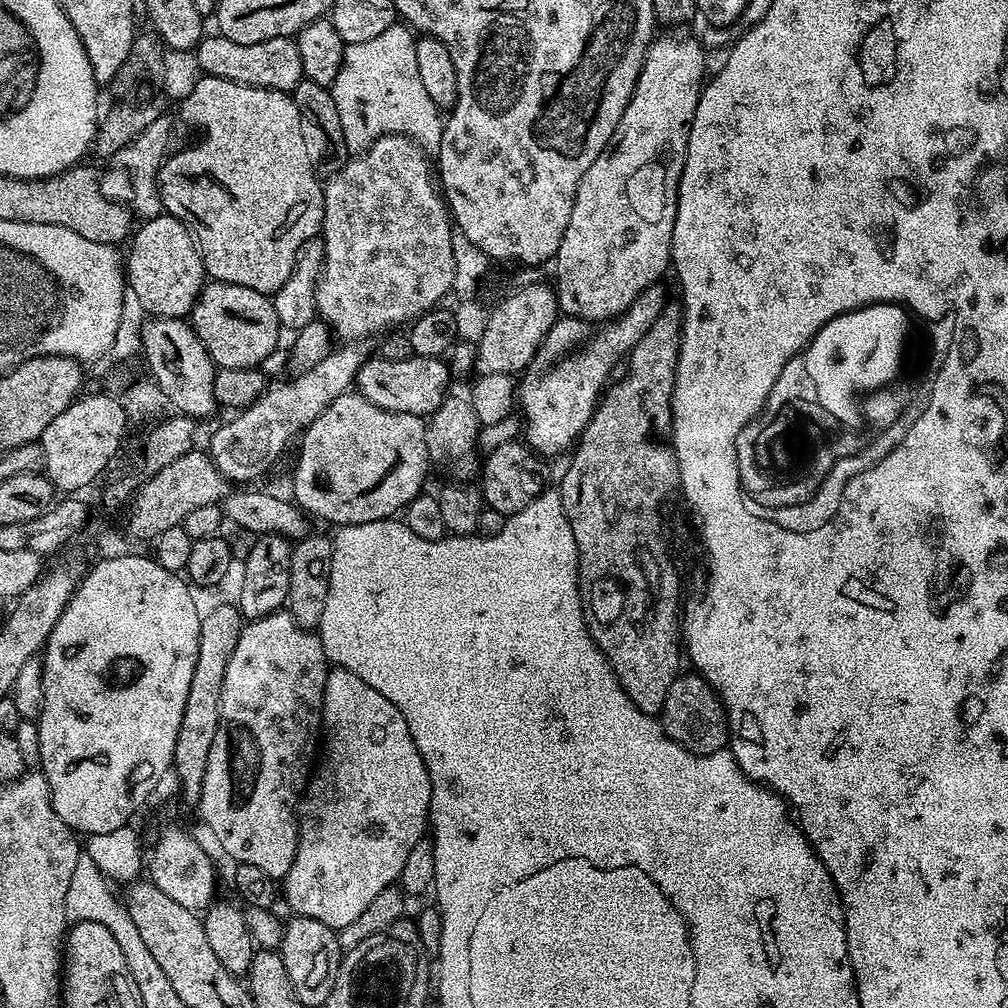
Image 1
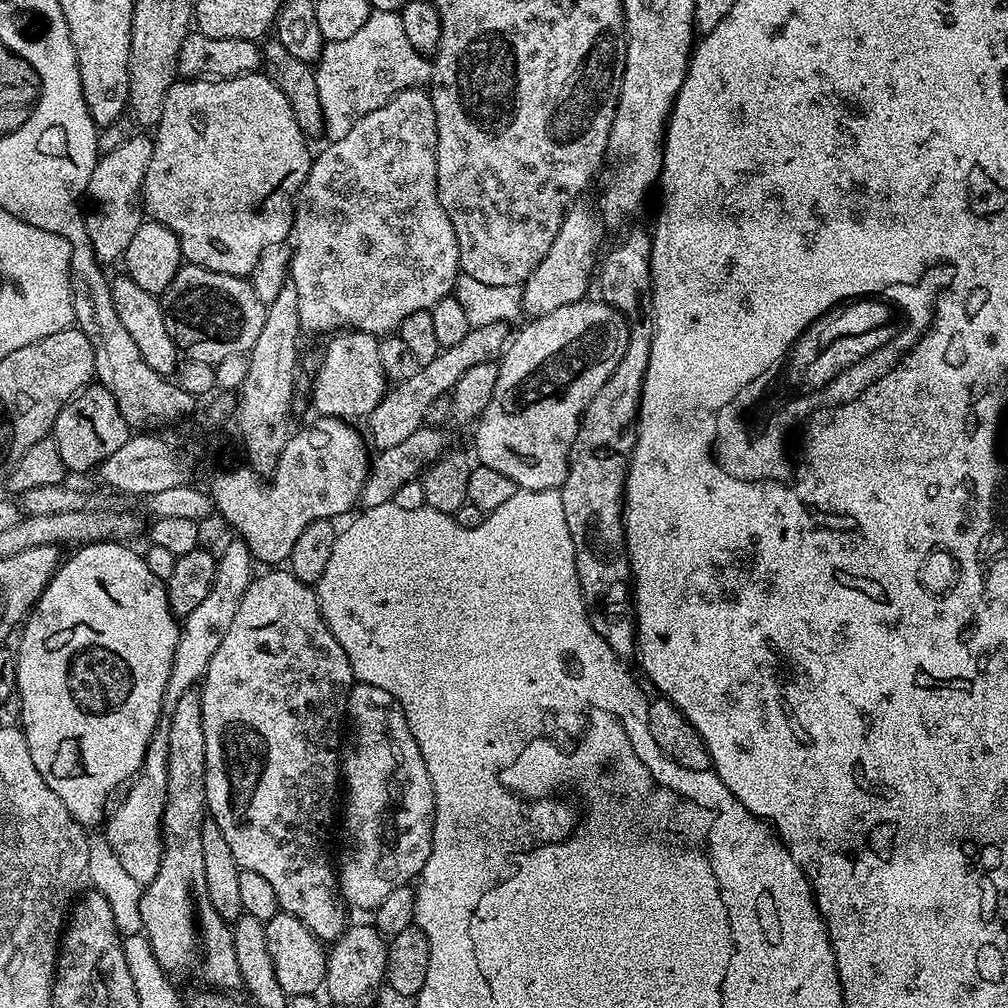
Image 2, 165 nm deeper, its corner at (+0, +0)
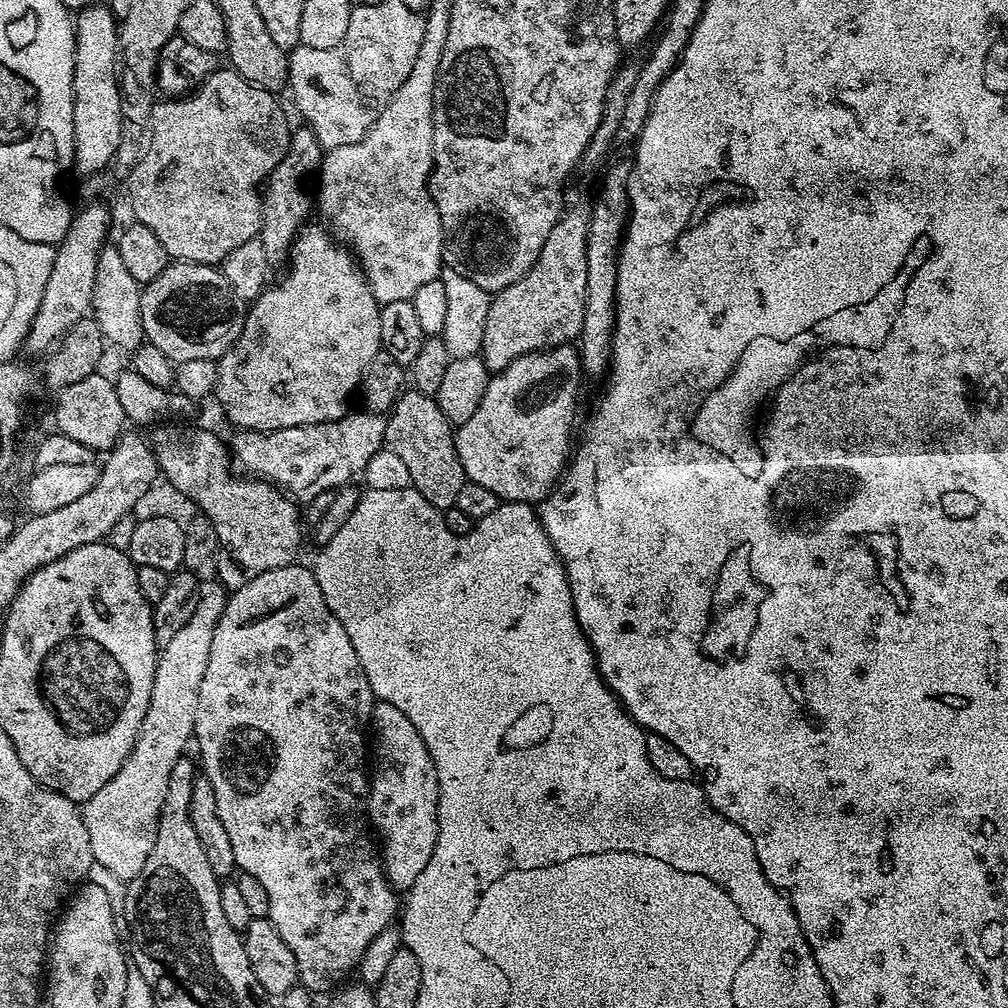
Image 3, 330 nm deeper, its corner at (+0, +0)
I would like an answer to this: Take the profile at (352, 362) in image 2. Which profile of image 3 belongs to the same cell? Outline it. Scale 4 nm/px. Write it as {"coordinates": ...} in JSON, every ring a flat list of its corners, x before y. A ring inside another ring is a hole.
{"coordinates":[[305,227,304,231,292,243,290,263,287,265,287,268,289,267,288,273,277,284,276,281,269,283,263,294,257,300,251,301,248,317,242,326,242,334,229,346,226,354,221,356,217,363,218,378,216,379,214,400,217,400,224,407,229,422,237,424,235,426,237,429,249,432,277,432,290,426,307,426,307,424,321,424,322,422,340,420,349,411,348,399,351,396,353,399,354,393,359,389,360,379,370,362,370,358,374,358,374,354,382,351,380,347,380,335,382,334,382,326,380,325,381,305,376,303,374,294,368,285,368,279,364,277,364,271,360,268,351,251,334,239,331,231,325,230,323,227,321,227,322,229,312,227]]}

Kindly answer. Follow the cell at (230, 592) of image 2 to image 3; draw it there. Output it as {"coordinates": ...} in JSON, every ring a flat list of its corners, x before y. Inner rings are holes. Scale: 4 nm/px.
{"coordinates":[[219,579,205,580,199,585,200,597,198,606,194,606,194,614,186,621,186,626,170,638,158,652,156,669,154,670,154,690,150,690,150,706,146,706,146,718,142,718,142,730,138,730,138,738,126,758,122,762,122,770,94,794,94,798,83,801,82,815,86,822,86,834,90,834,90,850,95,863,106,866,110,874,118,874,122,881,130,881,146,866,146,858,150,858,150,850,154,850,154,838,158,834,158,818,162,810,162,802,166,798,166,785,170,783,170,770,174,770,174,762,185,755,184,748,194,736,194,718,198,714,198,690,202,690,202,678,206,675,206,662,210,662,210,645,214,642,214,630,218,626,218,618,222,618,222,610,226,610,230,592]]}

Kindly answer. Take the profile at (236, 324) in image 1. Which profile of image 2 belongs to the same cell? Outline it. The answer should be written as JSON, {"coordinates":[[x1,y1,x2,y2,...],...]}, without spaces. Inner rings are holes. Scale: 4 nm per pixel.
{"coordinates":[[197,264,181,266,159,302,166,330,170,330,170,338,174,338,177,349,189,360,213,366,230,354,247,354,254,342,258,342,262,322,266,322,266,305,254,294,245,277,218,274]]}

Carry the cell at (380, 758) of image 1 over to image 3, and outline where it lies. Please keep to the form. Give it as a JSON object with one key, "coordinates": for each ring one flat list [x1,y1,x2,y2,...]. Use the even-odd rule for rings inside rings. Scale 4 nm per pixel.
{"coordinates":[[385,700,373,703,370,732,374,737,374,767,370,772,366,811,382,845,388,883,397,890,407,890,414,886,426,862,430,862,434,842,438,842,438,774,422,734,414,730,414,722,398,706,390,706]]}

